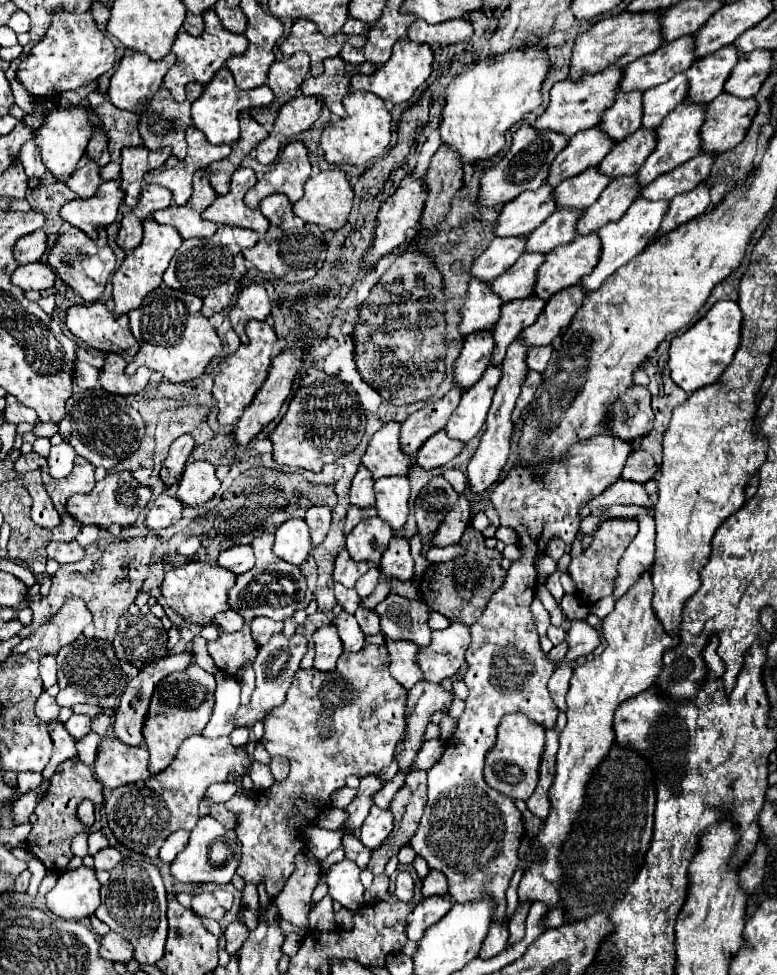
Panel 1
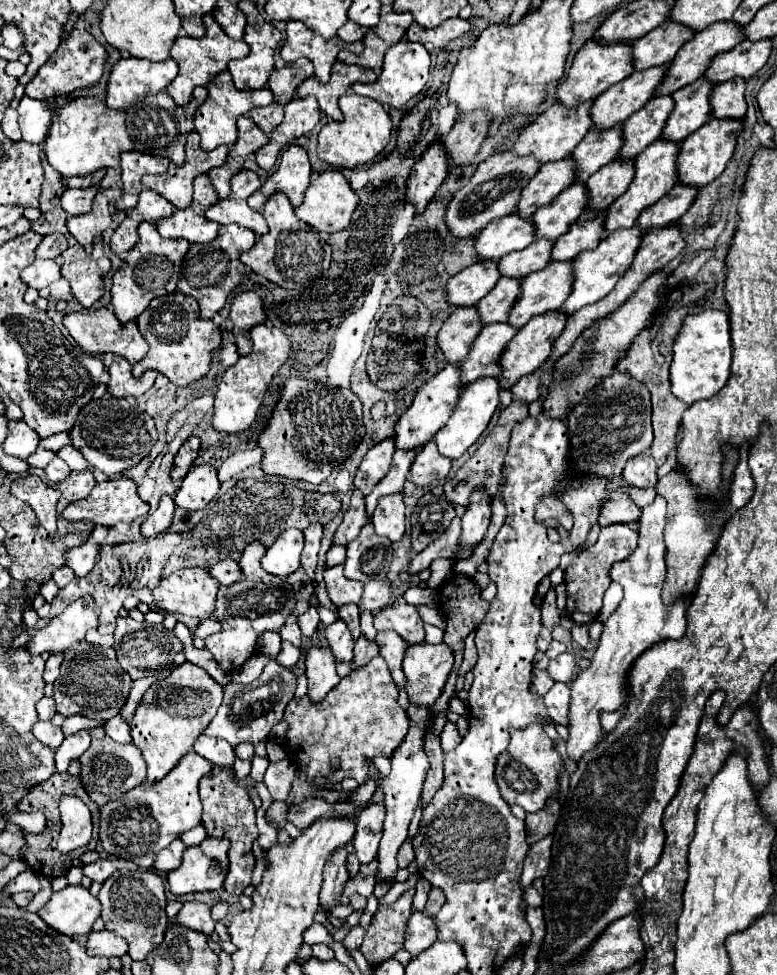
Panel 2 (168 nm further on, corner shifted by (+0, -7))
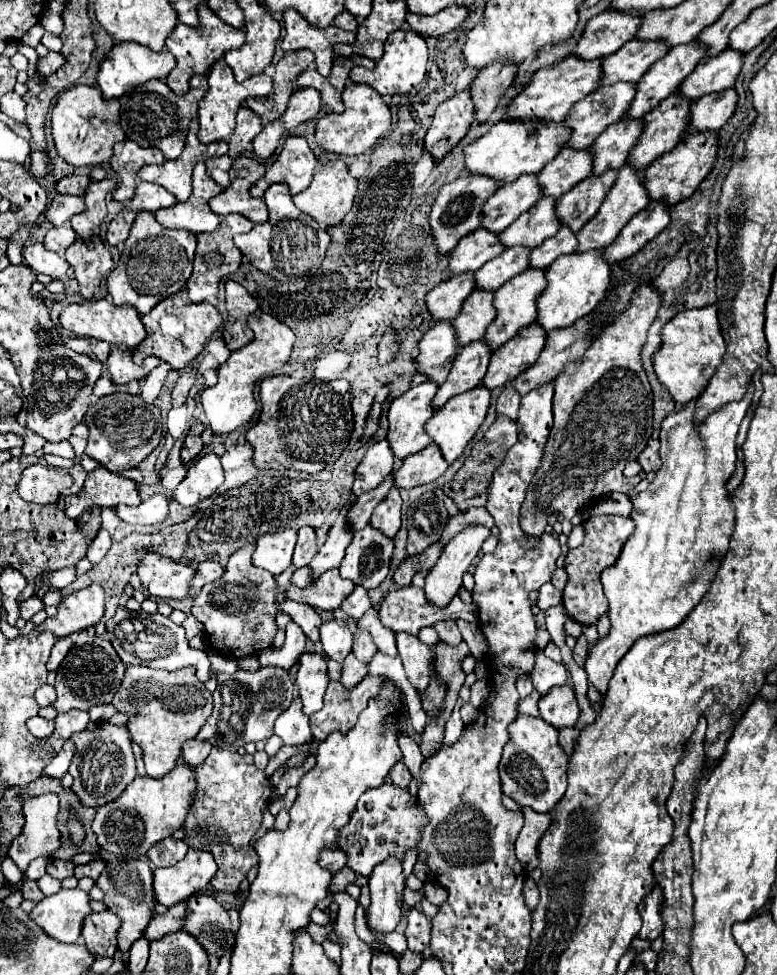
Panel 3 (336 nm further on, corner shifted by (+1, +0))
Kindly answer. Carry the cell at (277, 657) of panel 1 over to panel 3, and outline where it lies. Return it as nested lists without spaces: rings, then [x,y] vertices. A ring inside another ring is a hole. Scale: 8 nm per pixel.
[[[263,667],[257,673],[235,671],[233,675],[219,673],[217,689],[213,691],[215,709],[197,735],[197,741],[209,741],[221,749],[235,751],[245,743],[265,741],[273,735],[275,719],[287,711],[293,701],[293,681],[281,667]]]

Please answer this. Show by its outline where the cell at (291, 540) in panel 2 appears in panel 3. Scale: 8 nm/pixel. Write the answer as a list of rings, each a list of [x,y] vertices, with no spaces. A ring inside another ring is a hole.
[[[293,529],[261,535],[257,539],[257,547],[255,547],[255,553],[251,559],[253,565],[267,569],[273,575],[283,573],[291,565],[295,541],[297,541],[297,533]]]

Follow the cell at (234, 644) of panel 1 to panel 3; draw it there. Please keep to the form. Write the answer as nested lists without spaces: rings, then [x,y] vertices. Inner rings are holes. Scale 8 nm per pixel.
[[[247,543],[239,547],[231,557],[225,567],[223,577],[217,581],[217,587],[225,585],[241,585],[247,591],[205,591],[205,603],[201,607],[191,607],[191,615],[203,623],[205,635],[209,643],[213,645],[215,651],[241,659],[253,653],[259,653],[263,649],[273,647],[273,637],[277,633],[275,625],[275,615],[277,615],[277,605],[275,605],[275,577],[271,573],[265,573],[263,569],[257,569],[251,563],[255,545]]]

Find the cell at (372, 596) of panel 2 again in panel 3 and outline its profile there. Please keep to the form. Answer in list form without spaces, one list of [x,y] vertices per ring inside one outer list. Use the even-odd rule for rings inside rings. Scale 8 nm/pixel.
[[[355,587],[355,591],[349,597],[345,597],[345,601],[341,603],[341,609],[353,619],[363,617],[363,613],[369,607],[371,607],[371,603],[369,603],[369,597],[367,597],[367,589],[361,589],[361,587]]]

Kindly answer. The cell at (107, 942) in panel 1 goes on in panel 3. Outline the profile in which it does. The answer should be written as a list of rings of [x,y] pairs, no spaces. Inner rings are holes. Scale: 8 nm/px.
[[[105,909],[101,913],[91,913],[83,921],[83,939],[85,947],[93,957],[113,957],[117,951],[115,943],[115,933],[121,925],[121,919]]]

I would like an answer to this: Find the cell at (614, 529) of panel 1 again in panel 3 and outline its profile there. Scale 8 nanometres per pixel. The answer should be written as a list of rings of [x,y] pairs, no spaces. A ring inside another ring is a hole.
[[[603,515],[589,519],[585,525],[585,541],[577,549],[569,549],[565,557],[565,571],[567,571],[567,585],[563,589],[563,605],[567,615],[581,623],[581,625],[597,625],[597,621],[609,613],[607,599],[603,595],[601,585],[601,571],[605,567],[615,565],[615,561],[621,555],[621,549],[629,535],[633,533],[635,525],[629,517],[617,517],[617,515]]]

